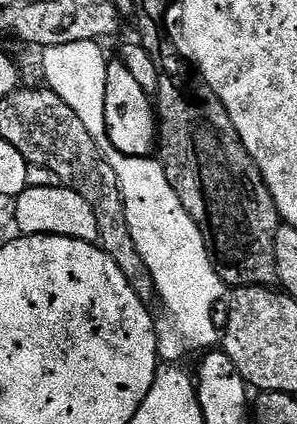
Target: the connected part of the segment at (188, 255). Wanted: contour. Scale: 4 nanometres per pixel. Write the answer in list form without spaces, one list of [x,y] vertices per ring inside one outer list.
[[[98,40],[86,41],[85,43],[65,43],[64,45],[48,45],[42,50],[43,53],[43,77],[46,88],[51,89],[58,96],[61,97],[77,113],[81,122],[85,123],[89,134],[97,143],[97,147],[104,153],[105,159],[112,164],[113,170],[117,173],[117,179],[120,181],[120,189],[123,192],[123,199],[125,205],[125,219],[129,219],[129,231],[133,231],[133,243],[137,243],[137,251],[141,251],[141,259],[145,259],[145,267],[149,267],[149,275],[153,275],[153,283],[155,284],[155,291],[158,300],[162,301],[168,315],[171,317],[171,323],[179,335],[180,339],[191,347],[199,349],[198,351],[205,351],[215,346],[218,346],[221,341],[221,331],[219,325],[215,323],[215,307],[223,297],[225,286],[223,280],[220,279],[218,271],[215,269],[215,261],[212,258],[210,249],[207,248],[207,240],[203,238],[203,230],[200,229],[198,223],[183,210],[181,199],[177,195],[177,191],[169,183],[169,179],[165,175],[162,164],[158,160],[151,157],[127,157],[121,151],[117,151],[117,147],[113,147],[113,143],[107,134],[107,124],[105,123],[105,83],[107,82],[107,62],[109,60],[108,54],[103,54],[103,49]]]

